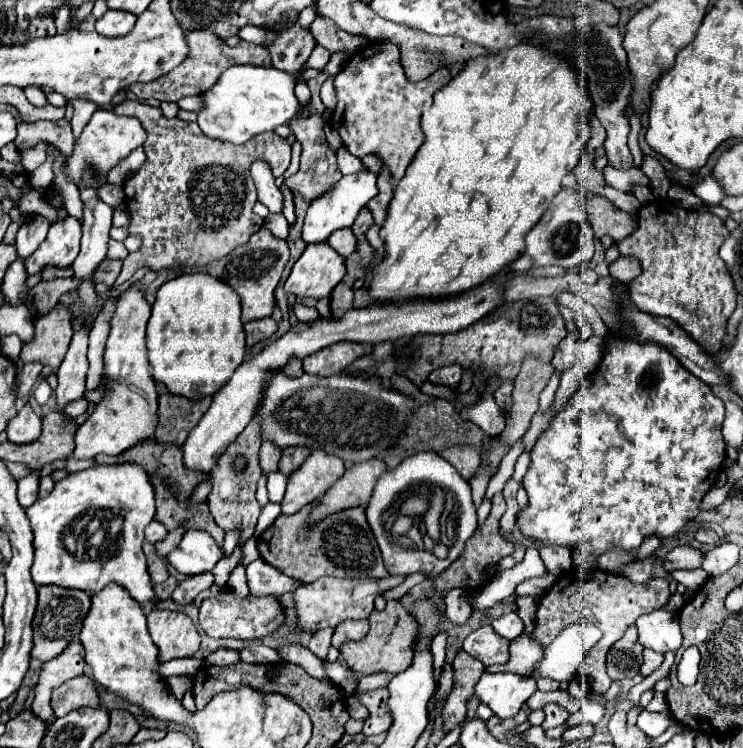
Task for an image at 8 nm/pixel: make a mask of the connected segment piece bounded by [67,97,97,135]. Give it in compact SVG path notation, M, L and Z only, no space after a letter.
M67 99L67 105L73 107L73 119L71 119L71 125L73 125L73 133L75 135L81 135L83 127L89 123L91 115L97 111L97 105L91 103L89 99Z

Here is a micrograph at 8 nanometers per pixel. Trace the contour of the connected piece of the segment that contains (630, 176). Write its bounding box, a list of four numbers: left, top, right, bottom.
[603,165,649,191]

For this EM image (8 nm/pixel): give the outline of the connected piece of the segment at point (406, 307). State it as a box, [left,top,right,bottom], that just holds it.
[183,279,505,473]

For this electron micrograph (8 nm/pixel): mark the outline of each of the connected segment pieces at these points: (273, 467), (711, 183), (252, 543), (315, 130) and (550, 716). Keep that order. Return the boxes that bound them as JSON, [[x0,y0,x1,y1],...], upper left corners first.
[[259,441,281,473],[691,175,725,205],[239,537,260,565],[285,109,343,201],[541,703,569,731]]

